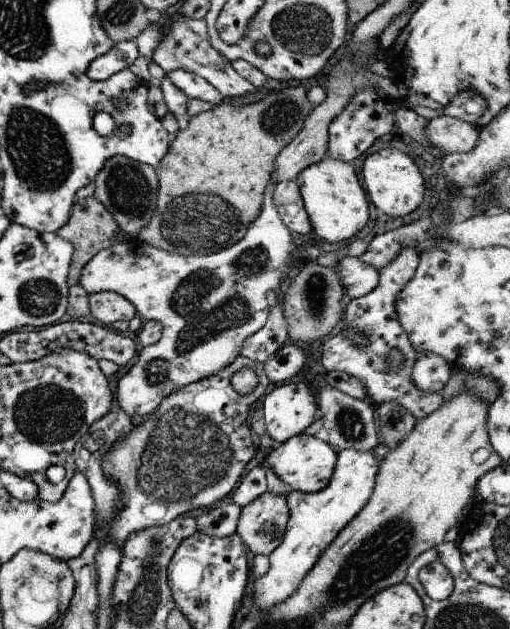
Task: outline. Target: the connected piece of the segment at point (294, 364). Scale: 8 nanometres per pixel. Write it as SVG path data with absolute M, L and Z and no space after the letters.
M287 344L263 362L263 371L270 383L285 382L303 370L306 360L306 355L299 346Z

